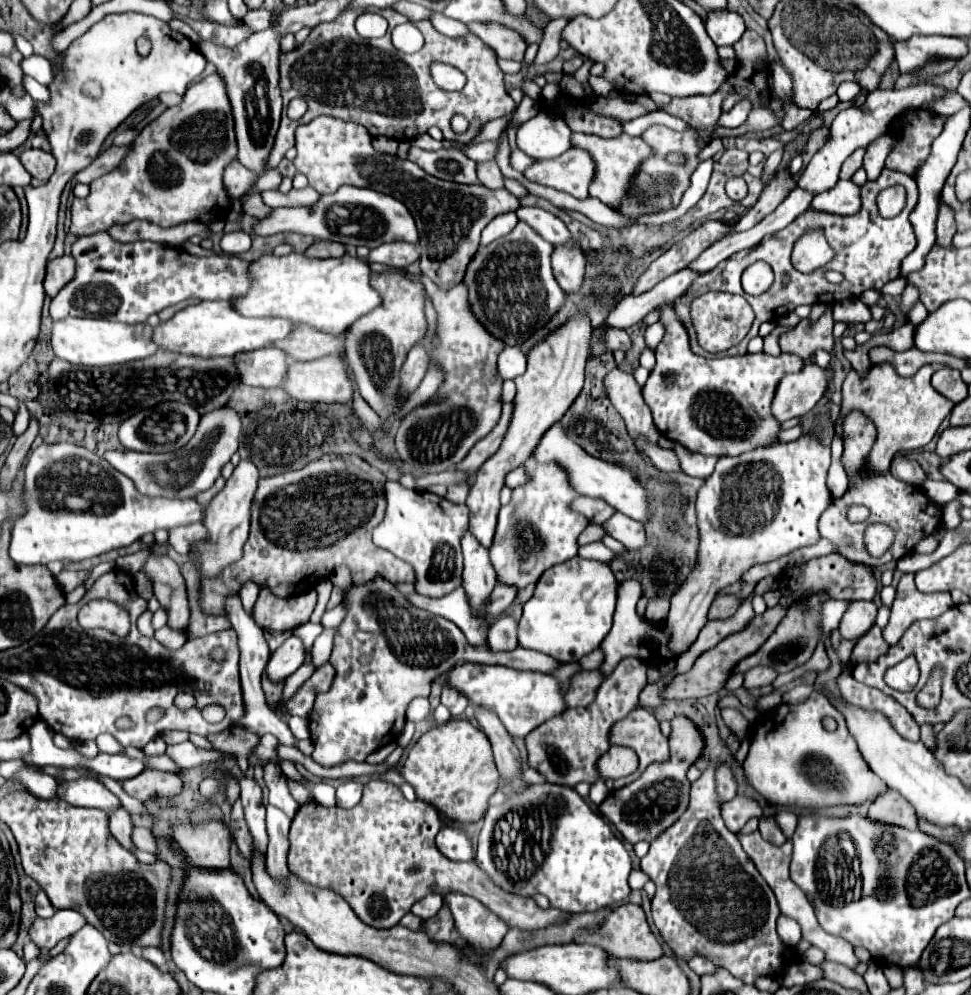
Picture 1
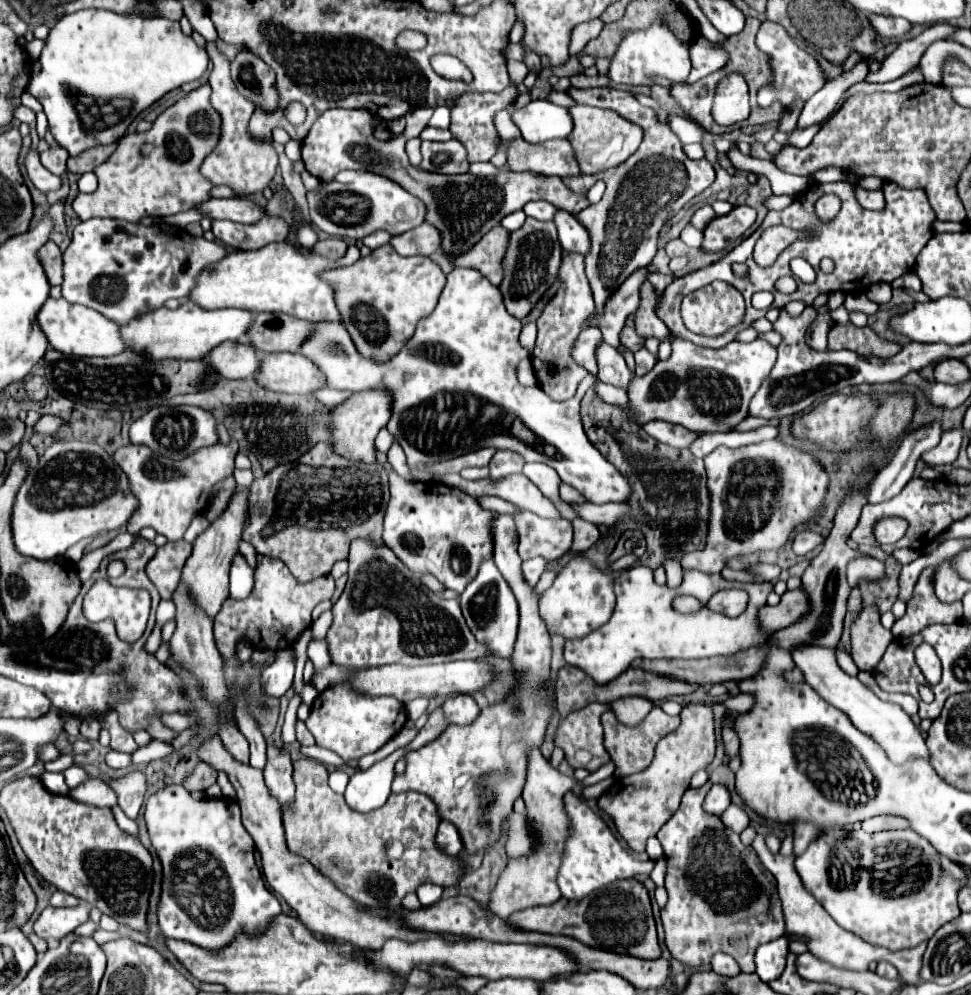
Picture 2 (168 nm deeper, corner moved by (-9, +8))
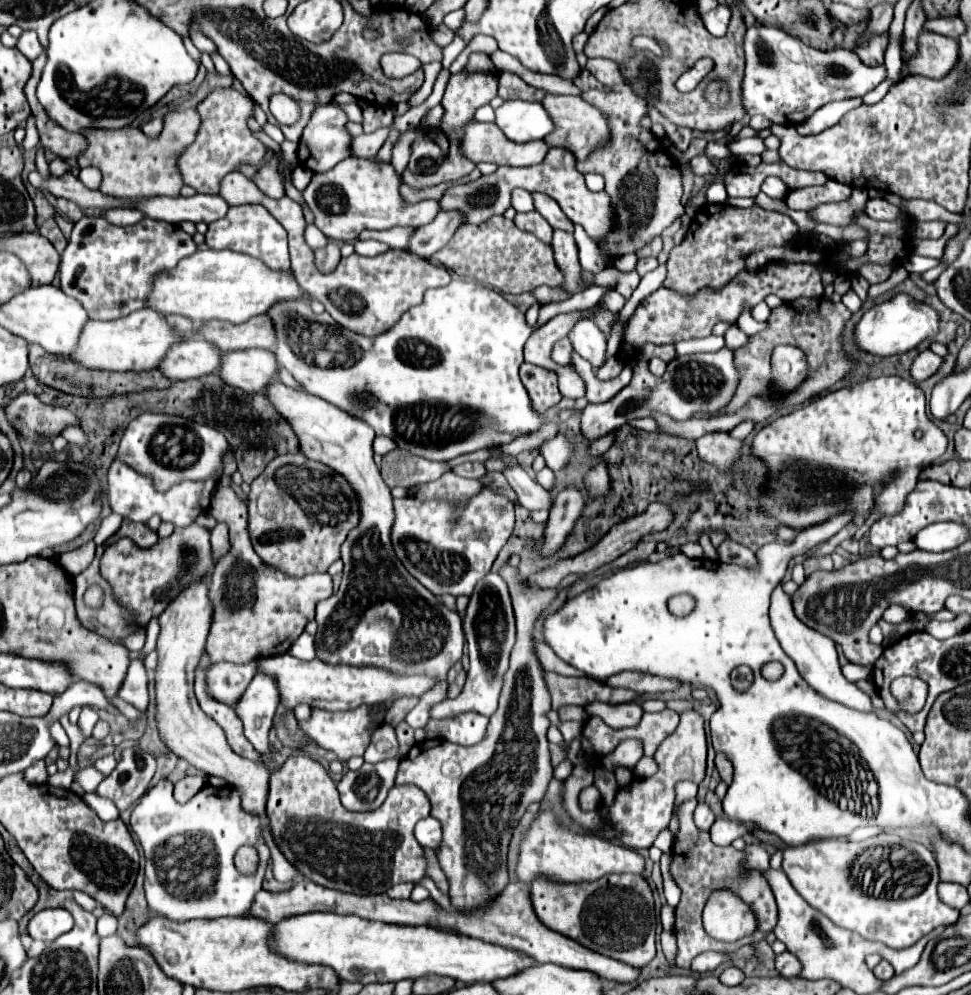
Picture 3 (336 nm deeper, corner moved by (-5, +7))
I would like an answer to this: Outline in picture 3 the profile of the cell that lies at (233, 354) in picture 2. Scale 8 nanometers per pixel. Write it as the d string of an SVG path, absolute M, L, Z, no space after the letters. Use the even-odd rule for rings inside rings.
M196 338L184 342L184 346L176 346L176 350L164 358L164 366L160 368L166 378L190 380L216 374L220 370L220 362L222 350L204 338Z

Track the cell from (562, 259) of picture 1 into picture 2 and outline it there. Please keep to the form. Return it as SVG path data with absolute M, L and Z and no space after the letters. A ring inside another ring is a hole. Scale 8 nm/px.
M558 209L554 223L558 229L560 245L566 253L588 253L588 231L580 225L580 221L576 221L574 215L564 209Z

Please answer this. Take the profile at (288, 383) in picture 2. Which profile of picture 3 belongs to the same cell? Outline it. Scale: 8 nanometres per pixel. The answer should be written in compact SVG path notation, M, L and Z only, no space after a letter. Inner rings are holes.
M240 350L224 354L220 378L228 386L240 388L248 394L262 392L270 380L278 376L278 360L270 350Z

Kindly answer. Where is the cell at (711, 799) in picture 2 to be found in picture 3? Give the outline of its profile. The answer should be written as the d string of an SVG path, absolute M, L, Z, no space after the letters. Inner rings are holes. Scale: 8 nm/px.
M702 802L702 804L698 804L696 806L696 812L694 812L694 822L696 822L696 826L700 828L700 830L710 830L710 826L712 826L712 822L714 822L714 812L712 812L712 808L706 804L706 802Z

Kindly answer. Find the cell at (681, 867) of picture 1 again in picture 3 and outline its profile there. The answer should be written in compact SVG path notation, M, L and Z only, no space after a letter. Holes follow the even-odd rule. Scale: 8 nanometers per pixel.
M696 798L686 800L678 806L676 810L676 818L678 818L678 832L674 838L674 846L672 846L672 862L670 862L670 872L674 882L680 886L682 890L682 898L680 904L676 906L676 922L674 922L674 934L678 940L678 954L676 954L676 966L680 968L690 968L692 960L708 950L714 952L732 952L744 944L754 944L760 940L766 940L766 936L774 930L776 920L778 920L778 910L776 910L776 902L774 902L774 894L768 886L768 880L764 878L764 874L760 870L750 870L744 866L744 858L746 854L728 846L728 848L720 848L710 840L708 832L702 832L696 828L692 814L696 808ZM726 882L752 882L752 912L756 916L758 928L752 936L746 936L738 942L718 942L712 940L704 928L702 928L702 908L706 904L706 900L710 898L712 892L716 890L724 890L728 884Z

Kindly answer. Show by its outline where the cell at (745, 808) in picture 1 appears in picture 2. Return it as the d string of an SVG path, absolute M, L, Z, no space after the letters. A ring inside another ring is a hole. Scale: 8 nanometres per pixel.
M730 805L730 807L720 815L720 819L724 821L726 827L730 827L730 829L736 831L736 833L742 833L742 831L748 827L748 823L750 823L744 807L740 807L740 805Z

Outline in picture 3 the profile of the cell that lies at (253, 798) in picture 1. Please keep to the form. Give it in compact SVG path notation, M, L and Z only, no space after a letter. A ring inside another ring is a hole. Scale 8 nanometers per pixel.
M258 660L246 664L234 664L234 662L212 664L208 670L208 692L212 694L212 698L228 706L236 706L256 672L258 672Z

